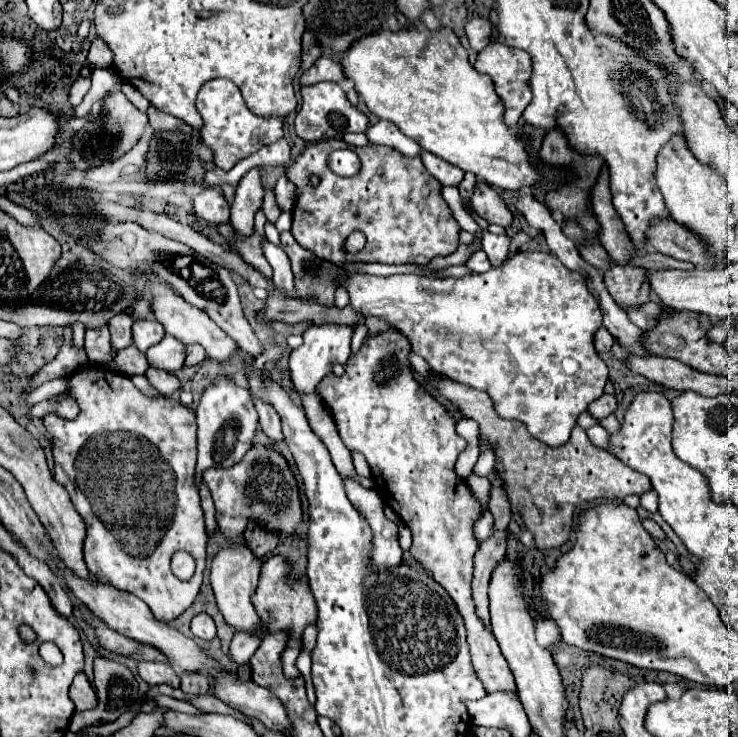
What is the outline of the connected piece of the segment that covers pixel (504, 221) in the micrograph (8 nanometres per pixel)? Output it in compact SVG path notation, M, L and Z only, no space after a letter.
M476 183L474 195L472 195L472 207L488 223L496 223L502 227L512 225L510 209L504 205L500 195L486 183Z

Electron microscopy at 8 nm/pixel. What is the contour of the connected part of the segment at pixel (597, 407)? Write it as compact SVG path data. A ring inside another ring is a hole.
M606 393L588 407L588 413L592 417L596 417L596 419L604 419L614 411L616 411L616 397L614 395L606 395Z

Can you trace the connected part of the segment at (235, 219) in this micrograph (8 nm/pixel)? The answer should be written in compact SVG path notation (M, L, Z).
M258 169L248 171L238 187L236 187L236 197L230 209L230 227L234 229L234 235L240 239L246 239L254 233L254 215L262 207L262 181Z

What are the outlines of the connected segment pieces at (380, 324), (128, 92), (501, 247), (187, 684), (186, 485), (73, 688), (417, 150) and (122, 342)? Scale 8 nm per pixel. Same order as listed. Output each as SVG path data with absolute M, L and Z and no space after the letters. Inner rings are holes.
M368 317L368 319L364 321L364 325L368 327L368 337L366 337L366 339L376 337L378 333L384 333L384 329L388 329L386 323L384 323L384 321L376 321L376 317Z
M124 82L122 91L124 91L124 95L126 95L126 97L128 97L140 111L146 111L146 109L148 109L150 101L146 101L146 97L143 97L138 89L136 89L130 82Z
M484 233L482 249L484 249L486 255L490 257L492 265L502 265L502 261L508 257L508 245L510 245L508 235L492 235L492 233Z
M186 673L180 677L180 689L194 695L206 695L210 693L210 679L206 673Z
M84 365L84 367L78 367L74 373L68 375L68 389L66 393L78 403L80 407L80 415L78 419L62 419L60 415L56 415L54 411L52 413L46 413L44 415L44 427L46 431L52 435L52 451L54 451L54 481L60 483L62 487L66 487L66 491L70 493L72 497L72 503L76 507L76 511L80 513L80 517L84 519L86 523L86 539L84 539L84 561L88 565L88 571L102 583L110 583L114 587L118 587L120 591L128 591L128 593L134 593L136 597L140 597L148 607L150 611L154 613L156 619L160 621L172 621L176 619L182 611L186 611L192 601L196 599L198 595L198 589L202 585L202 573L204 573L204 561L206 561L206 541L208 541L208 535L206 535L206 527L204 527L204 515L202 515L202 509L200 509L200 497L198 497L198 489L194 485L194 471L196 471L196 413L168 397L160 397L160 399L150 399L150 397L144 397L136 387L134 383L130 381L130 377L118 373L118 371L112 371L108 365ZM178 549L186 549L194 559L196 559L196 573L192 579L188 581L180 581L178 577L174 577L174 573L170 571L170 557L174 551Z
M78 673L78 677L74 677L74 681L70 685L70 699L74 701L76 711L94 709L98 705L98 697L84 673Z
M378 121L376 125L372 125L368 131L366 131L370 143L378 143L378 145L386 145L386 147L392 147L396 151L400 151L404 157L420 157L422 155L422 147L406 137L394 123L390 121Z
M118 315L118 317L112 317L108 321L108 329L110 329L110 341L112 341L112 347L118 351L118 349L124 349L132 343L132 319L128 315Z

